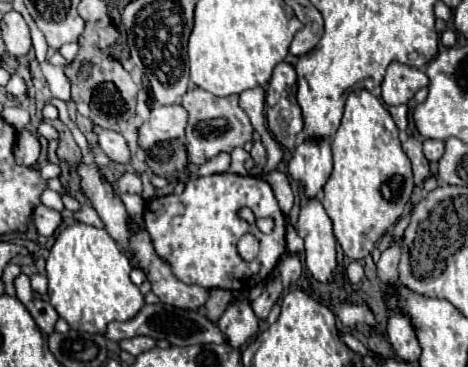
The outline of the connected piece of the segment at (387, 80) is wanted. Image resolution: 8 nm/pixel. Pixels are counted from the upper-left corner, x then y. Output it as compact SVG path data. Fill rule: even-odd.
M392 62L382 80L382 100L386 106L408 104L424 86L428 86L428 76L422 70Z

